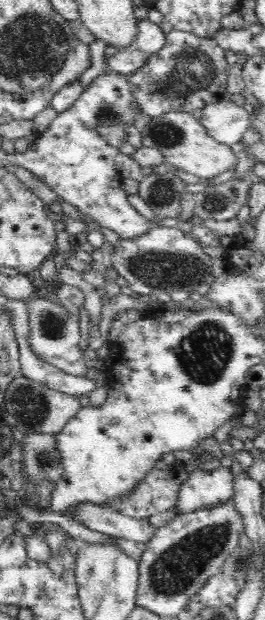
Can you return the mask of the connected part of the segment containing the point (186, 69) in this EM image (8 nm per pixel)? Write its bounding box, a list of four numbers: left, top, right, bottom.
[127,29,230,118]

